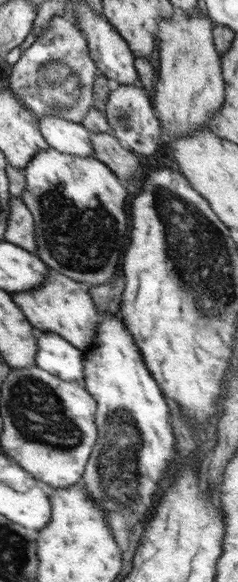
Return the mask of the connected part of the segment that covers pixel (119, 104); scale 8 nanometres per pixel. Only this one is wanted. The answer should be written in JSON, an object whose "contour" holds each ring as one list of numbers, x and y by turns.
{"contour":[[118,83,118,86,109,92,103,112,111,127,111,133,124,147,133,153,154,159,153,155,161,143,161,127,154,105,142,86]]}

